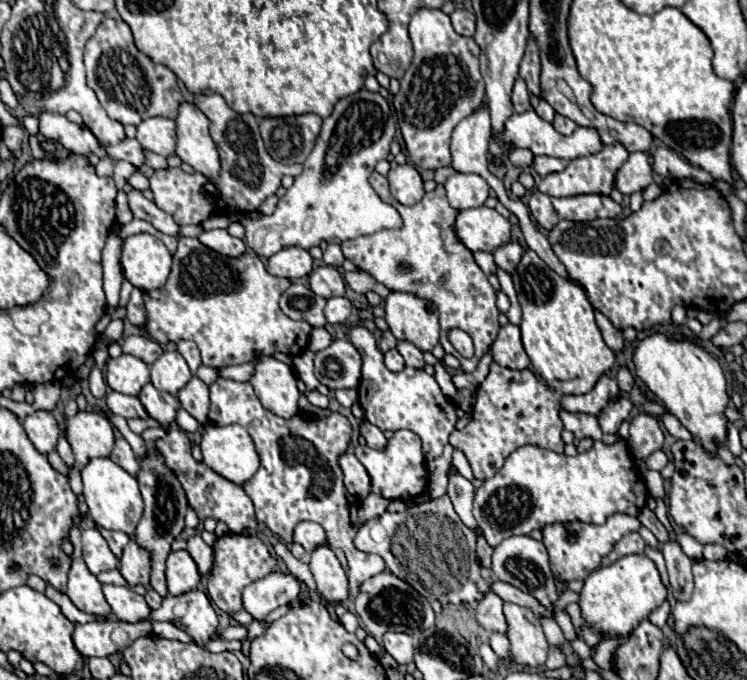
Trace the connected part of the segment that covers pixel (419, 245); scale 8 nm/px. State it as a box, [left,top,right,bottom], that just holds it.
[342,172,500,372]

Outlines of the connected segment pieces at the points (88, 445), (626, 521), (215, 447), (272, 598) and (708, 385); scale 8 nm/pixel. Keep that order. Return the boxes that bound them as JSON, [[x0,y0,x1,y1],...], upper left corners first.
[[66,412,112,468],[542,514,642,594],[200,424,260,484],[242,570,302,620],[634,334,730,456]]

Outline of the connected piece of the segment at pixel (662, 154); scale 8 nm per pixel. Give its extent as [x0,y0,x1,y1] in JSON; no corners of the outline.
[652,146,714,184]

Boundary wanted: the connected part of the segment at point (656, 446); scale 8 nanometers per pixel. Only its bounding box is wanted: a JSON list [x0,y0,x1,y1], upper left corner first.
[630,412,664,458]

